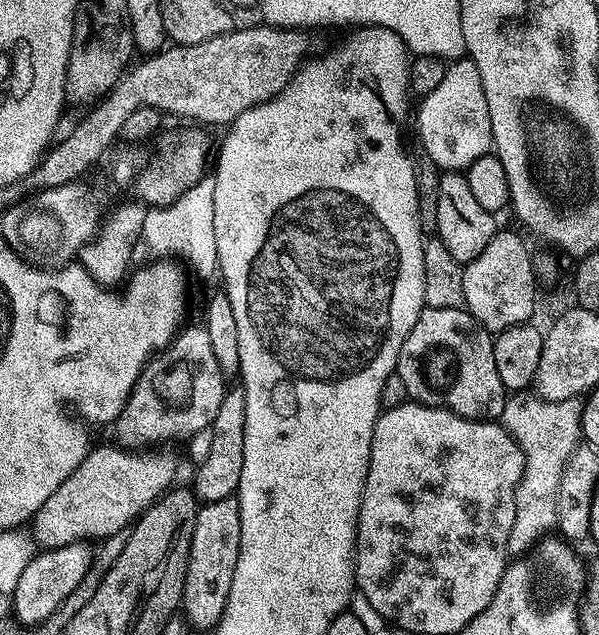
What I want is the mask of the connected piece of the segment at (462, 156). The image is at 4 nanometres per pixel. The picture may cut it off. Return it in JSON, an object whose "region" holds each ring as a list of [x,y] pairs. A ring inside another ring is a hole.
{"region":[[[463,58],[447,63],[444,79],[436,90],[421,97],[418,108],[418,136],[422,139],[421,151],[439,170],[465,170],[476,158],[487,155],[491,151],[492,122],[488,118],[488,98],[484,98],[484,82],[480,82],[480,70],[469,60]]]}

